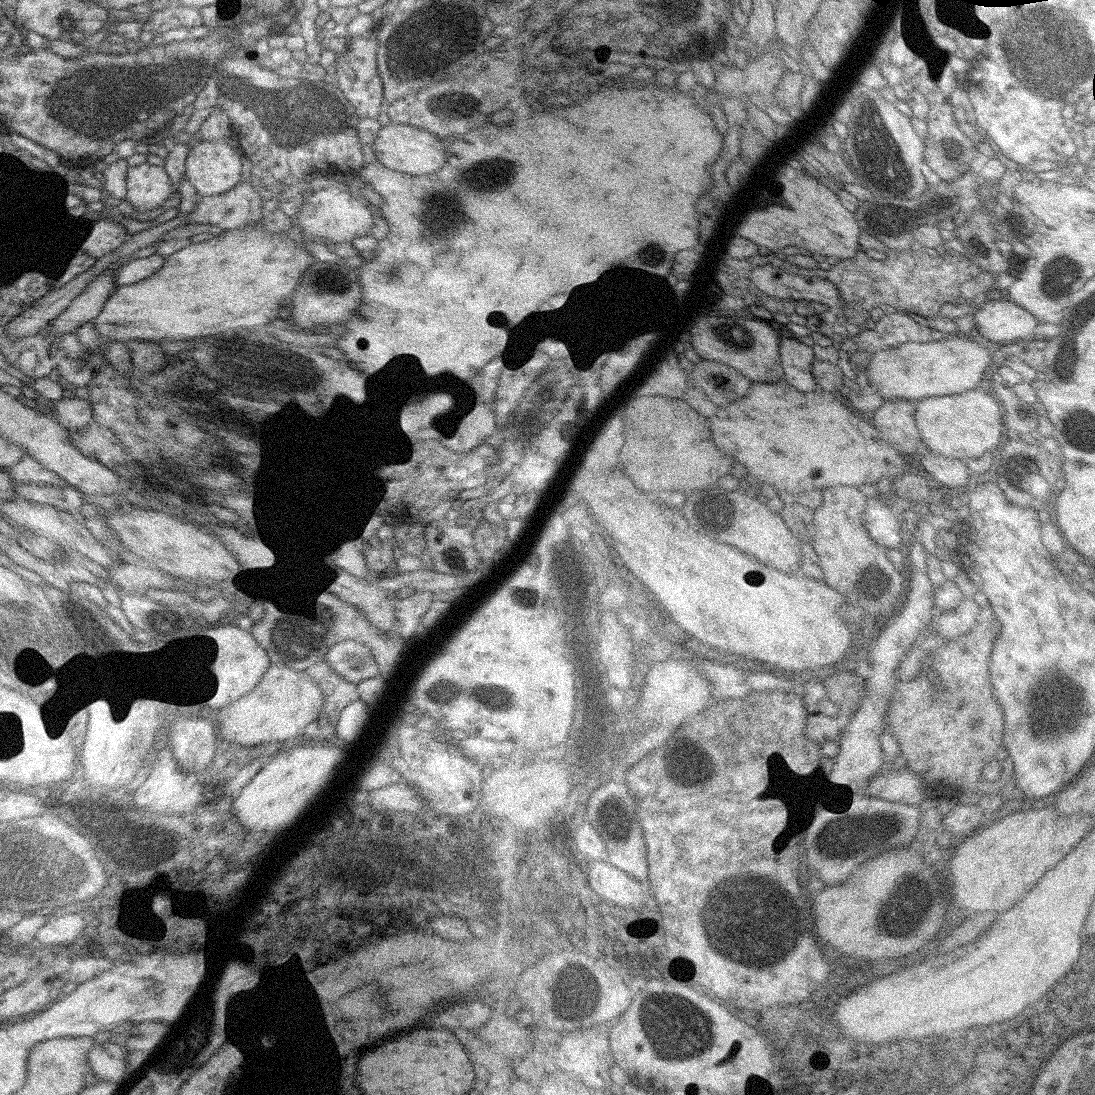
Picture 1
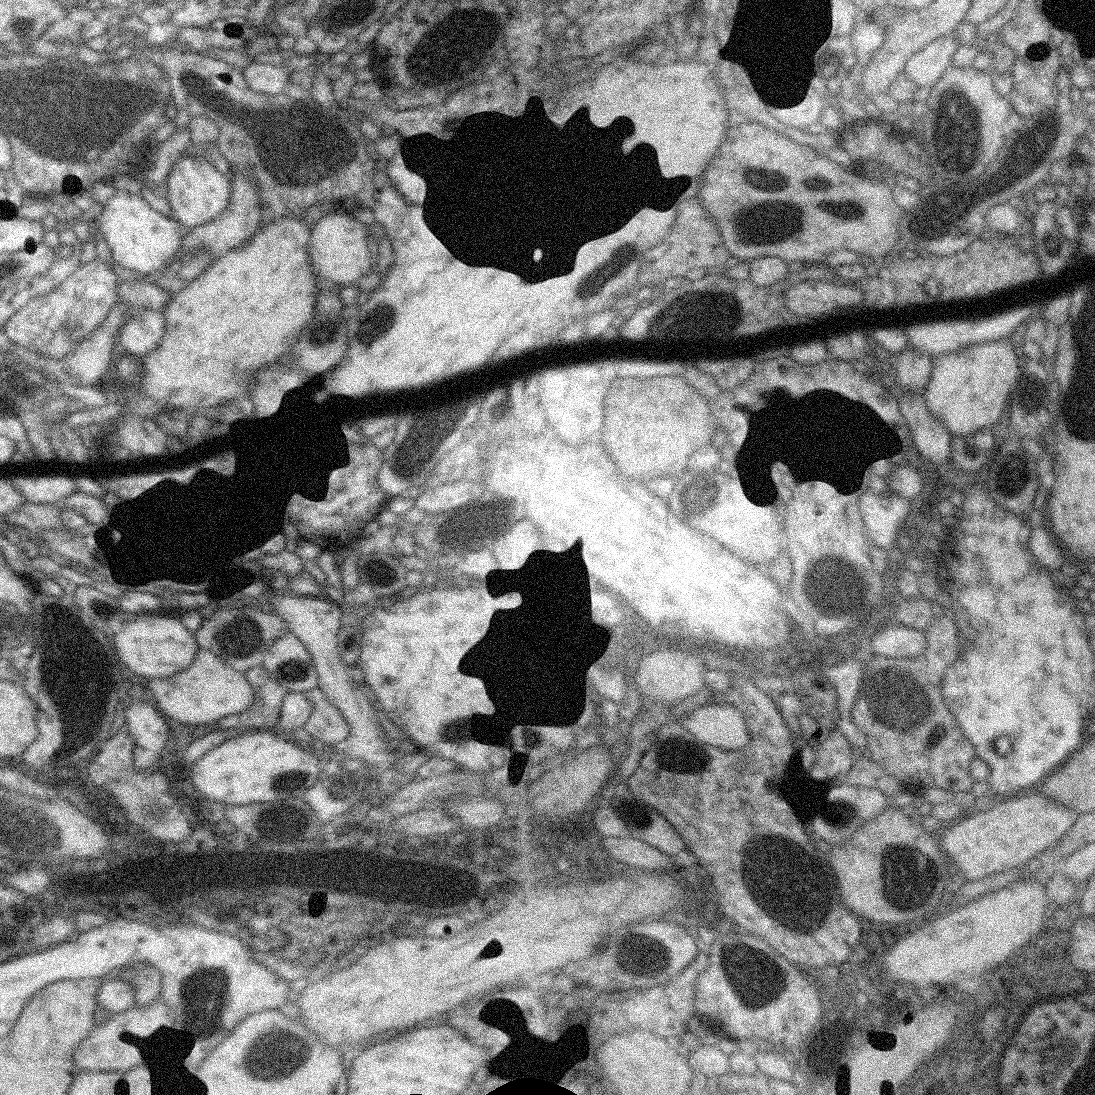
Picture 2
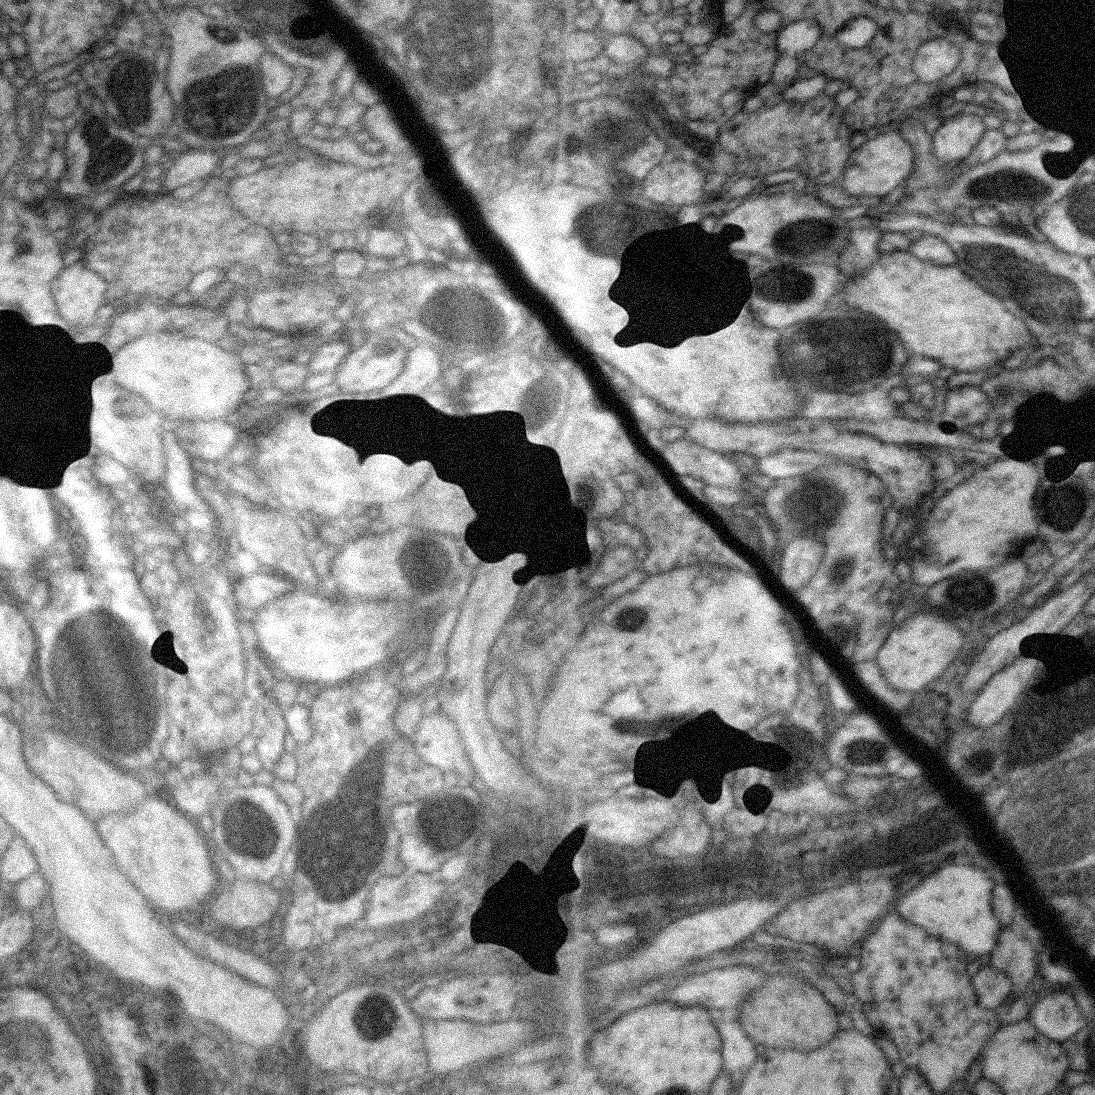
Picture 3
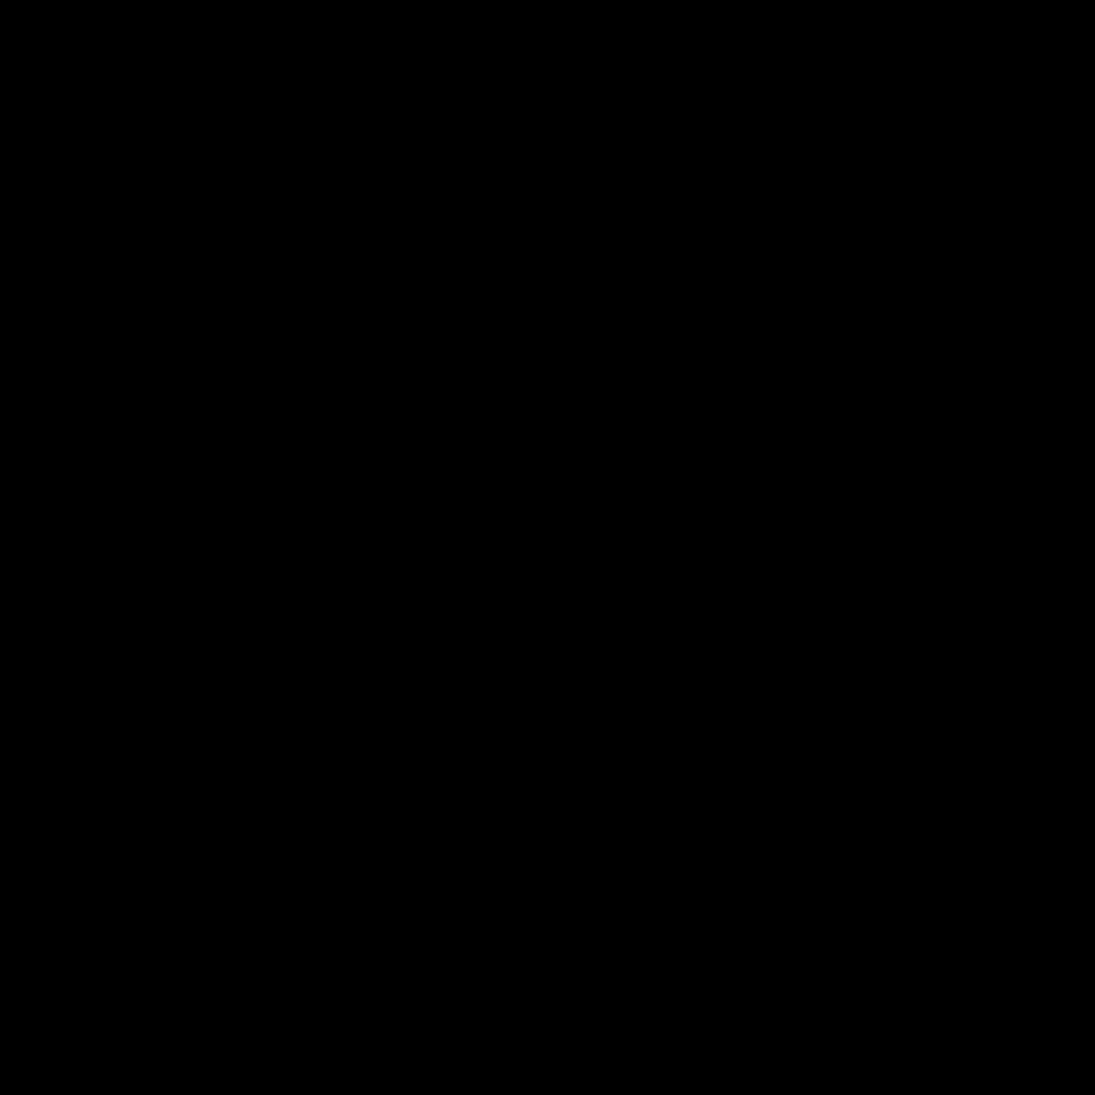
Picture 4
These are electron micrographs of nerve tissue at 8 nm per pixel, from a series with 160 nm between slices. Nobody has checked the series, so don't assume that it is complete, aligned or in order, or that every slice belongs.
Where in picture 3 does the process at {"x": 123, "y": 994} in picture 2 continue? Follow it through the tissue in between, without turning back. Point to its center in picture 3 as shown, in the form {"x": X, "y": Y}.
{"x": 994, "y": 988}

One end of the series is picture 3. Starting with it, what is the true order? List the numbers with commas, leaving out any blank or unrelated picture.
3, 1, 2

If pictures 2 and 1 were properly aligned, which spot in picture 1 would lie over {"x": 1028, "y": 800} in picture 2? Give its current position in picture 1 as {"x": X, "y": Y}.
{"x": 1069, "y": 800}

